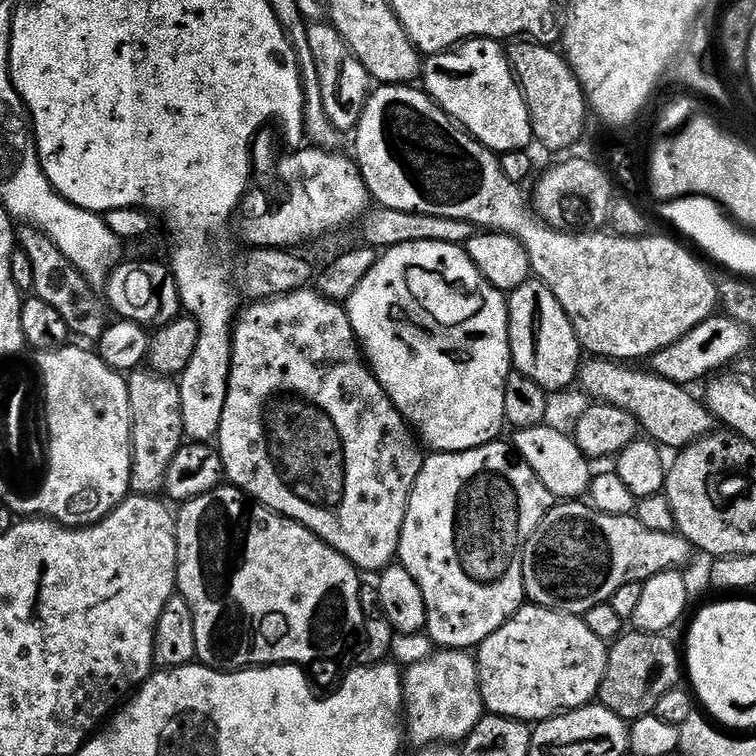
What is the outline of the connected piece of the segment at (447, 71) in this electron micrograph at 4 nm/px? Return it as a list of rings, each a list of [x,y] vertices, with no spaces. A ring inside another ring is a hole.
[[[477,38],[475,40],[465,40],[463,44],[446,52],[438,52],[429,55],[422,64],[422,83],[423,91],[427,92],[431,96],[432,101],[445,112],[447,116],[451,116],[457,124],[460,125],[461,129],[474,137],[479,144],[485,144],[485,146],[491,150],[491,152],[497,154],[503,154],[506,152],[522,152],[533,143],[534,137],[532,135],[532,123],[530,122],[530,114],[528,113],[528,107],[524,101],[524,95],[520,89],[520,83],[516,80],[516,73],[512,71],[512,67],[508,64],[508,58],[506,55],[506,48],[503,43],[495,40],[485,40],[483,38]]]

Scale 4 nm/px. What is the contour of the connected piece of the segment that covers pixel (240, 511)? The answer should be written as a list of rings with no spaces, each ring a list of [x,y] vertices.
[[[221,486],[215,488],[213,492],[202,494],[193,500],[183,501],[179,505],[176,517],[176,586],[179,595],[190,606],[194,614],[194,642],[196,643],[196,660],[206,668],[213,668],[219,672],[239,672],[242,668],[253,666],[267,666],[270,664],[299,664],[306,666],[306,642],[312,640],[312,612],[348,612],[350,626],[346,626],[342,634],[342,642],[336,644],[334,655],[337,658],[343,657],[350,651],[355,640],[361,639],[364,630],[364,615],[362,614],[362,602],[360,593],[362,585],[361,573],[352,565],[338,550],[334,550],[322,538],[318,538],[306,526],[302,526],[296,520],[291,520],[285,516],[280,516],[276,512],[271,512],[263,504],[257,504],[255,500],[246,498],[244,493],[238,488],[231,486]]]

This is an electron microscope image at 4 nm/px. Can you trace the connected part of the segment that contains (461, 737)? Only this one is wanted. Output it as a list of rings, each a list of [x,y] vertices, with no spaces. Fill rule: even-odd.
[[[440,650],[431,659],[413,664],[403,673],[406,736],[417,744],[417,749],[463,742],[485,716],[478,664],[468,656],[471,655],[464,650]]]

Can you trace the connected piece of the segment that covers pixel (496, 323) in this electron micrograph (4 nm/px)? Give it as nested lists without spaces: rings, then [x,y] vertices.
[[[406,242],[402,246],[394,246],[387,249],[377,259],[375,266],[370,270],[370,274],[366,274],[366,278],[362,278],[362,282],[358,282],[358,290],[354,290],[354,294],[346,302],[346,311],[350,318],[350,326],[354,330],[357,341],[362,349],[363,355],[366,357],[366,363],[372,369],[372,373],[376,376],[376,381],[384,388],[386,395],[394,402],[394,406],[399,412],[404,415],[404,419],[408,421],[409,425],[414,429],[415,435],[419,437],[425,445],[426,443],[432,447],[433,453],[437,452],[465,452],[471,448],[477,448],[483,444],[493,443],[497,439],[496,436],[500,432],[500,427],[505,427],[506,421],[504,418],[504,395],[506,394],[506,378],[514,369],[512,366],[512,351],[510,350],[510,342],[508,341],[508,301],[505,293],[498,291],[493,284],[486,282],[486,278],[478,270],[478,266],[474,266],[474,262],[468,257],[467,251],[461,245],[447,244],[446,242]]]

